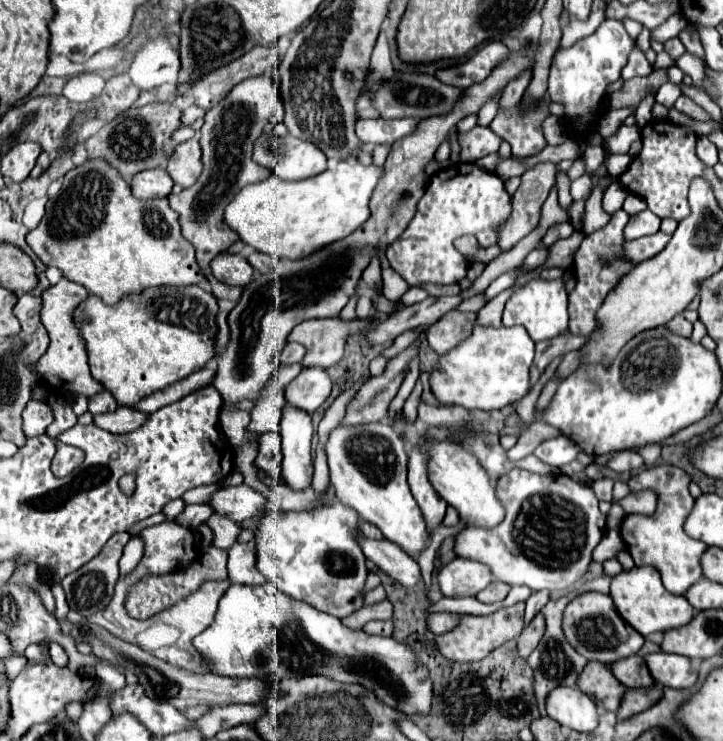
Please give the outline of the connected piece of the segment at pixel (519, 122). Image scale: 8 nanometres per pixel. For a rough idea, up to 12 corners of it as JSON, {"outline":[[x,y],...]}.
{"outline":[[547,104],[531,114],[499,112],[491,130],[511,144],[513,156],[545,148],[541,120]]}

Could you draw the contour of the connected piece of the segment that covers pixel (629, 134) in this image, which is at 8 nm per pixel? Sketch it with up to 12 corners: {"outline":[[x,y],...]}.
{"outline":[[621,126],[603,138],[603,146],[613,154],[629,152],[639,138],[637,126]]}

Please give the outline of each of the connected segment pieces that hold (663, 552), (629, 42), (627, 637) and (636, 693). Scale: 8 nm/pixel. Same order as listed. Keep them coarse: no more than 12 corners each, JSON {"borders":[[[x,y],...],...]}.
{"borders":[[[671,464],[627,484],[653,490],[653,516],[629,514],[621,536],[635,566],[685,594],[707,546],[685,532],[695,500],[689,474]],[[623,22],[559,48],[547,94],[565,132],[591,138],[635,40]],[[579,594],[563,614],[567,640],[587,660],[613,664],[645,638],[613,600]],[[663,686],[627,690],[617,718],[627,720],[655,706]]]}

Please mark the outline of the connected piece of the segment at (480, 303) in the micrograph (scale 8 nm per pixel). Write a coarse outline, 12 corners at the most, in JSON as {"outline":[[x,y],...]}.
{"outline":[[483,294],[463,300],[455,310],[479,312],[485,306]]}

